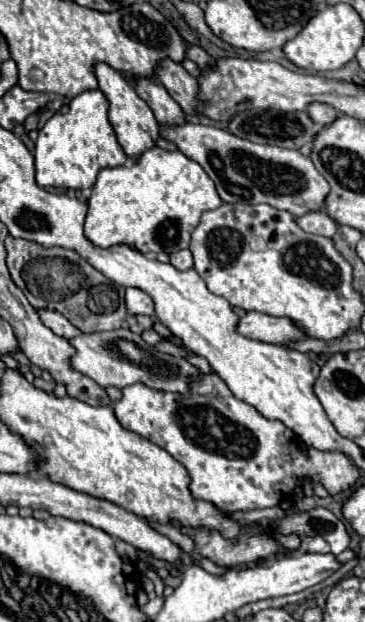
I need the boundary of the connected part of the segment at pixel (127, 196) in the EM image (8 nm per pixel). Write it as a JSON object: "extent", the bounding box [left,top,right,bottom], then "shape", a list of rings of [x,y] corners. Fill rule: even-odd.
{"extent":[85,147,221,255],"shape":[[[153,147],[145,151],[137,163],[99,171],[87,199],[85,237],[101,249],[129,245],[143,255],[171,255],[189,247],[191,233],[199,225],[201,213],[217,209],[221,203],[215,183],[199,163],[187,159],[181,151]]]}

